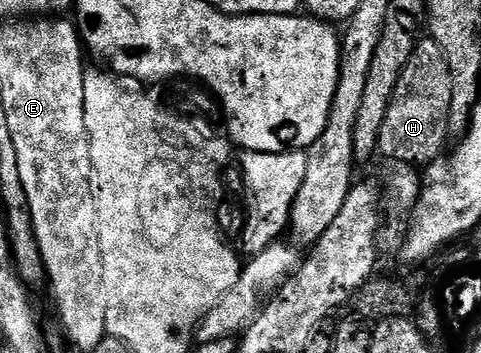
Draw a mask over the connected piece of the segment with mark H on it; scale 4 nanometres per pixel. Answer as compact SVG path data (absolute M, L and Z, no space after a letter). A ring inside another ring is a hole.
M431 39L417 41L380 128L379 152L384 152L389 162L413 167L427 167L441 160L445 156L444 144L448 141L448 124L452 121L452 101L452 76L442 47Z

